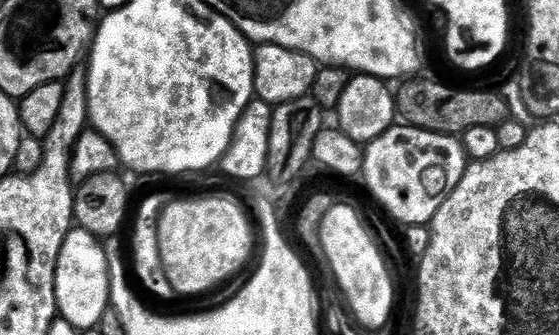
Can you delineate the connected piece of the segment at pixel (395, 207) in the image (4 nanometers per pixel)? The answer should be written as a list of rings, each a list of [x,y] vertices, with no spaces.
[[[396,124],[366,143],[361,178],[367,181],[372,196],[404,227],[427,226],[447,195],[457,188],[468,165],[468,154],[458,137]]]

